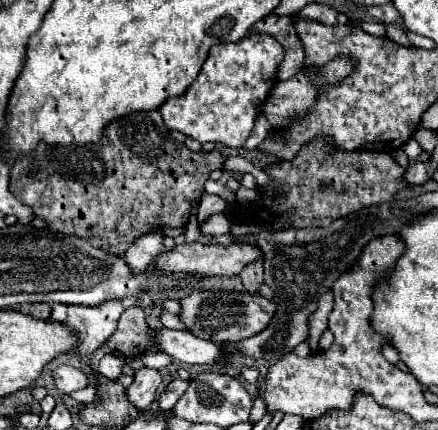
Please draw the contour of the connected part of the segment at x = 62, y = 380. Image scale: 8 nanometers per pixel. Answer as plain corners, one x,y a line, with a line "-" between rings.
62,365
62,367
56,367
52,371
52,375
54,375
54,381
56,381
56,387
64,395
70,395
74,391
80,391
80,389
88,387
88,375
82,369

